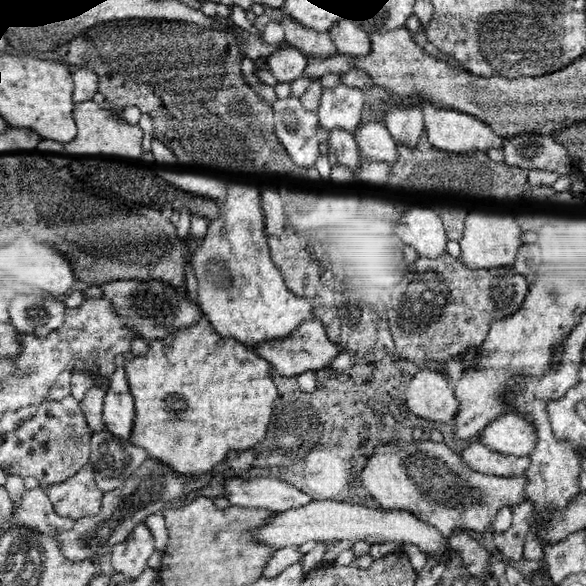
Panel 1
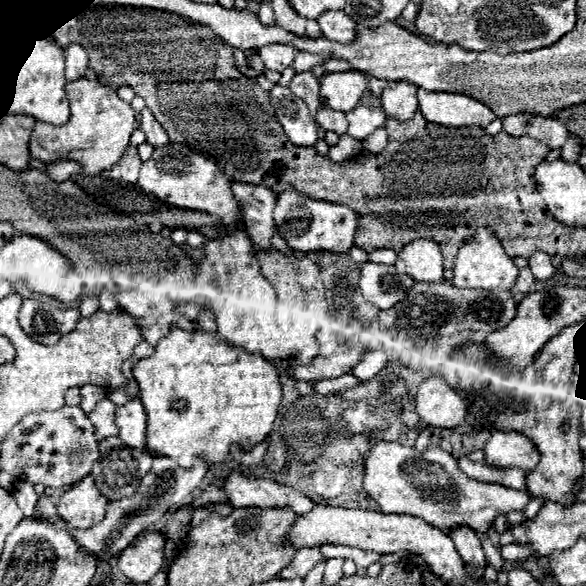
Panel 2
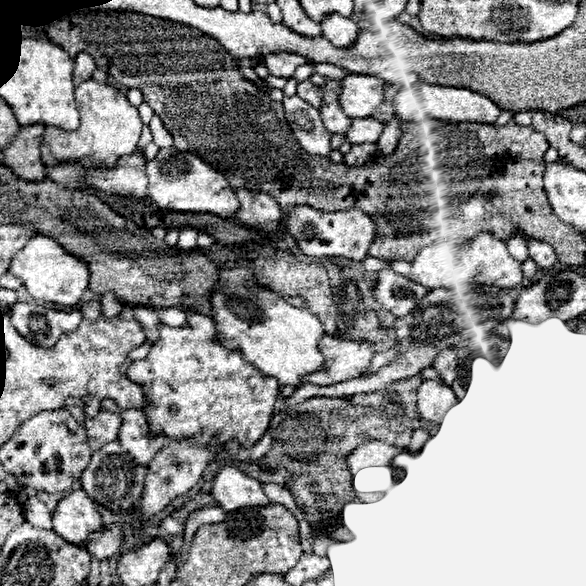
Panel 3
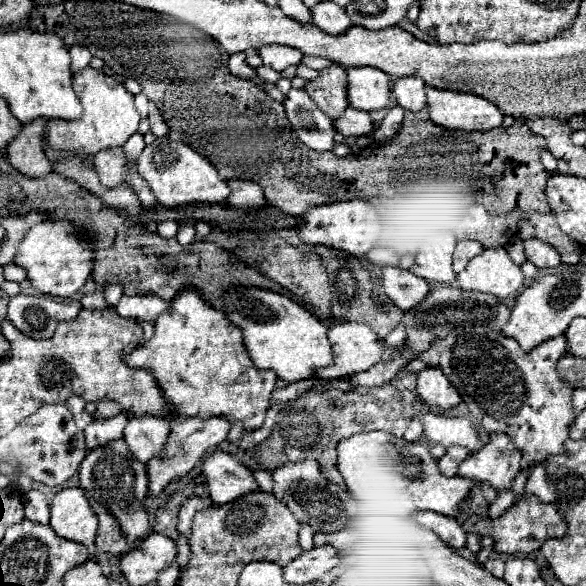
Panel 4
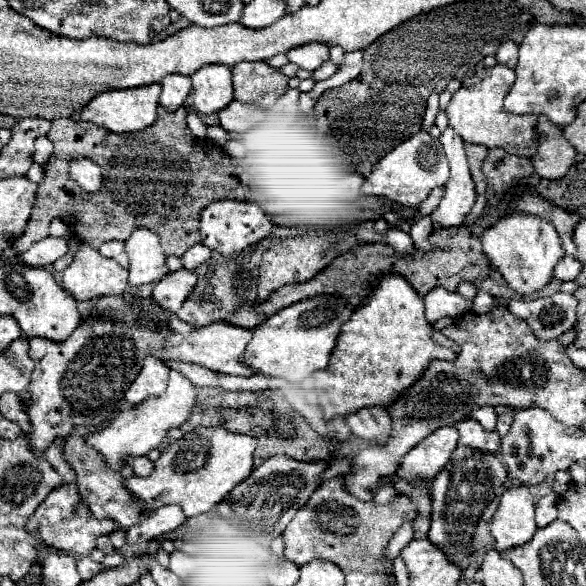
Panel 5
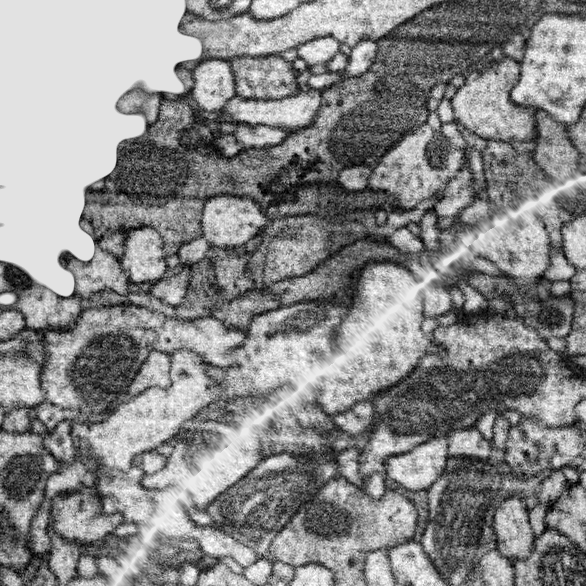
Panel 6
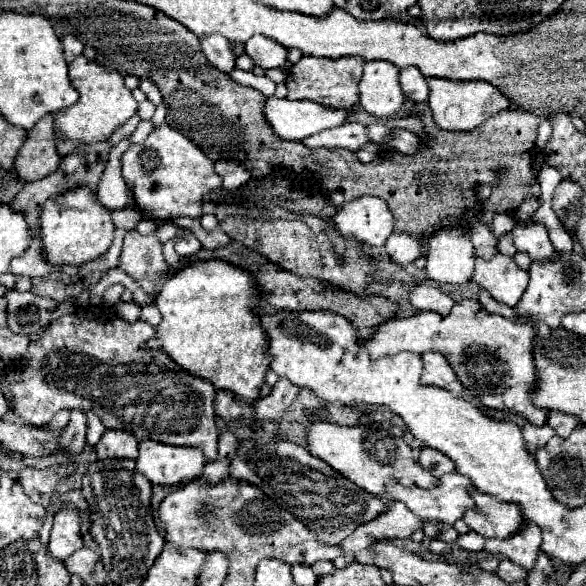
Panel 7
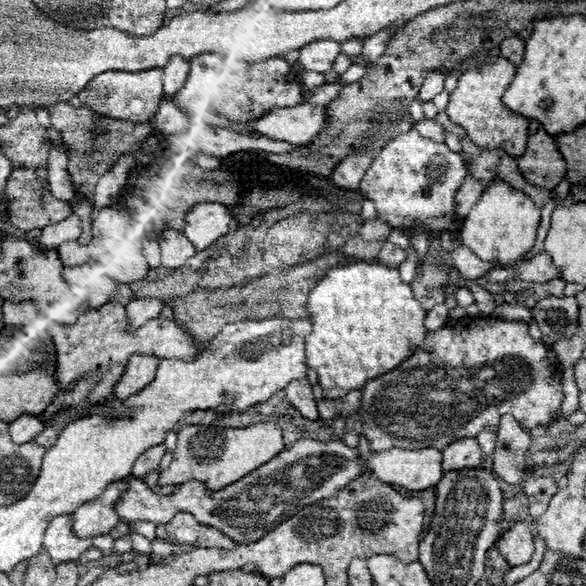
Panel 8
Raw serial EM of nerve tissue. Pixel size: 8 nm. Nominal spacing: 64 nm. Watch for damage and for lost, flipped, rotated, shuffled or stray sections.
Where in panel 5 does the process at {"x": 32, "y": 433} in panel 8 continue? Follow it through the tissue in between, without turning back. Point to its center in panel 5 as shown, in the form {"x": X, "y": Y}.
{"x": 9, "y": 430}

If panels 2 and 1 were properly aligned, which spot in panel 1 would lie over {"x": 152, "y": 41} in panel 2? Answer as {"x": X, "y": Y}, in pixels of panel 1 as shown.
{"x": 159, "y": 56}

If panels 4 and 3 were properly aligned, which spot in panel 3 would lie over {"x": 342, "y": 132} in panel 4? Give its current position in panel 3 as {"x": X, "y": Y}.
{"x": 344, "y": 138}

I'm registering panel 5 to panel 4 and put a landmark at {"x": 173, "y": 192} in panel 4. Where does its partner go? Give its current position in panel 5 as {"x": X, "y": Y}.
{"x": 412, "y": 192}

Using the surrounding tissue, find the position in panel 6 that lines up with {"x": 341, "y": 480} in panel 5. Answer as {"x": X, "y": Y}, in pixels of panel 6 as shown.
{"x": 337, "y": 483}

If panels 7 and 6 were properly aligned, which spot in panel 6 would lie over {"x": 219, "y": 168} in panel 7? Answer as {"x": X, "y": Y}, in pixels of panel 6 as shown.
{"x": 370, "y": 165}

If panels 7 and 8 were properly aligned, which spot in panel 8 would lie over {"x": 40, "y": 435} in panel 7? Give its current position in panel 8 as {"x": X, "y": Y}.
{"x": 540, "y": 441}

